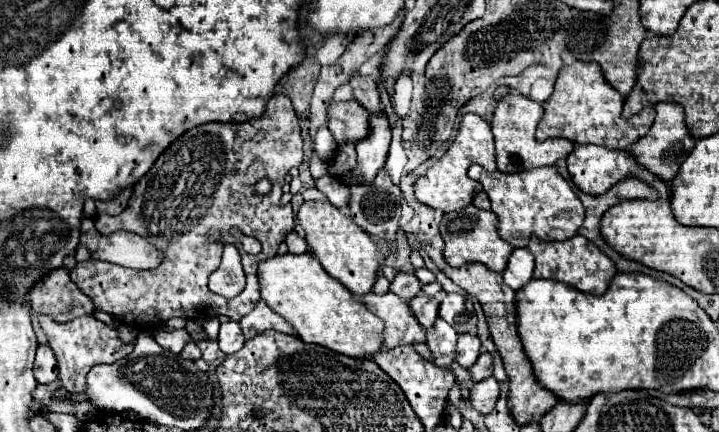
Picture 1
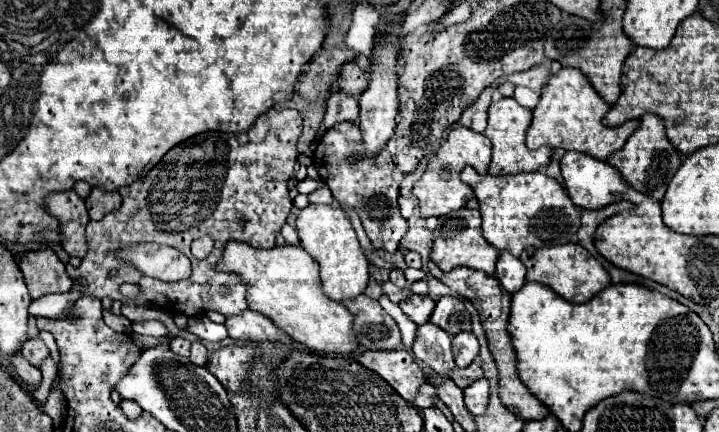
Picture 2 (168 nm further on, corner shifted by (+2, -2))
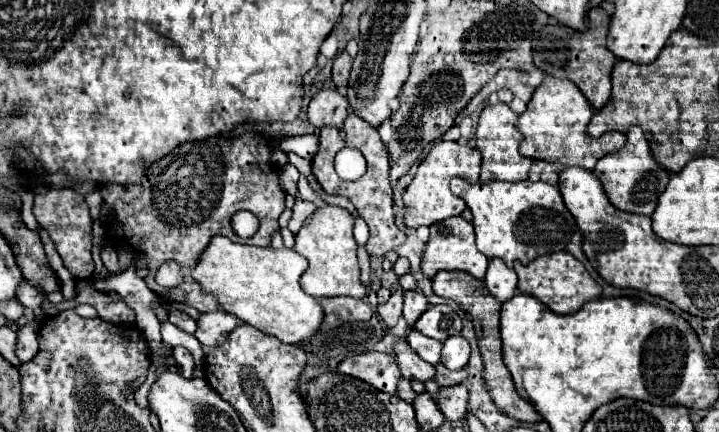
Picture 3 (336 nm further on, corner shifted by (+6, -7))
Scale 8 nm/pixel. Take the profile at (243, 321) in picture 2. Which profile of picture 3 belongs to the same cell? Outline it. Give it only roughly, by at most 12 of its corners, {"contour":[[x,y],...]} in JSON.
{"contour":[[228,312],[198,318],[200,344],[218,346],[244,322]]}

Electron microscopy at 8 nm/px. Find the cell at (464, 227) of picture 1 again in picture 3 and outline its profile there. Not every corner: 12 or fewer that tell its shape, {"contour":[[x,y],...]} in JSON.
{"contour":[[462,216],[430,226],[422,272],[464,270],[484,280],[488,258]]}

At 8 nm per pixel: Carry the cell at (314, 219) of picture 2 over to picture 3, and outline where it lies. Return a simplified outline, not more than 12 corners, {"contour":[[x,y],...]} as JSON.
{"contour":[[318,208],[296,234],[302,290],[364,298],[354,218]]}

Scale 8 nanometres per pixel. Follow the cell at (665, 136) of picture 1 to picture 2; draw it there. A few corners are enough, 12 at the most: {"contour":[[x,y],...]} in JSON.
{"contour":[[654,113],[606,163],[662,201],[682,155]]}

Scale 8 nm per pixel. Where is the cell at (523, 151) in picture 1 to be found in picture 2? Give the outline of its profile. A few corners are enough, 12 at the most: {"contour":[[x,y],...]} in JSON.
{"contour":[[510,97],[490,105],[490,175],[540,171],[550,147],[530,151],[532,111]]}

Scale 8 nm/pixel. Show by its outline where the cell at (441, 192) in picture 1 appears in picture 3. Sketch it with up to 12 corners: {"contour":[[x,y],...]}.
{"contour":[[434,144],[404,190],[410,228],[458,216],[450,180],[478,182],[482,154]]}

